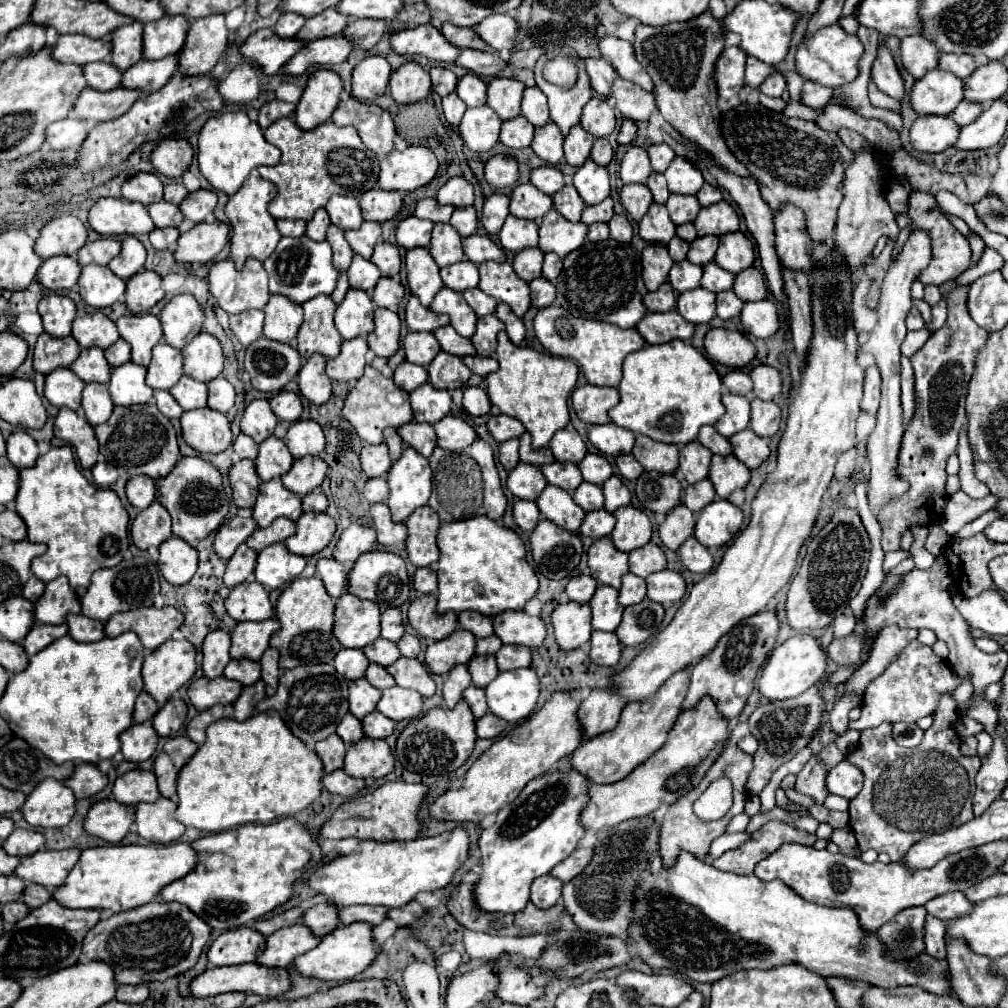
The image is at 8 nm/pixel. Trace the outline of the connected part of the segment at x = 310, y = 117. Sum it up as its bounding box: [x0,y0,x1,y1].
[296,69,342,131]

